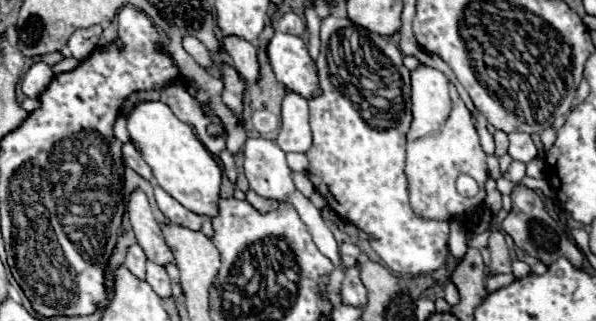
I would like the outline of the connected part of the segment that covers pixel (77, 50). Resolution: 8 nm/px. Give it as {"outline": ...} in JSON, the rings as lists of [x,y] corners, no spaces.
{"outline":[[[94,26],[94,28],[78,28],[72,36],[70,36],[70,40],[68,40],[68,46],[70,46],[70,50],[72,50],[72,56],[74,58],[84,58],[84,38],[88,38],[88,36],[98,36],[100,34],[100,28],[98,26]]]}

